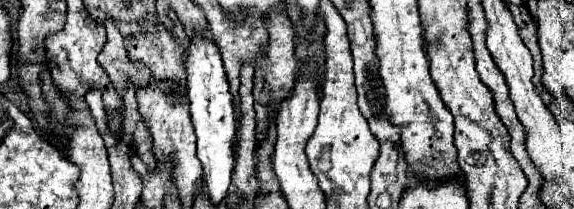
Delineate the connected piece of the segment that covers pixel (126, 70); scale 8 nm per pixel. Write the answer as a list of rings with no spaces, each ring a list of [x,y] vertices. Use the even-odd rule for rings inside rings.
[[[110,19],[104,27],[108,33],[108,39],[106,39],[106,47],[102,47],[98,55],[98,63],[108,73],[114,89],[122,97],[126,93],[128,81],[146,83],[150,79],[150,69],[142,67],[140,63],[128,57],[128,51],[124,47],[124,37],[116,29],[116,25],[110,23]]]

